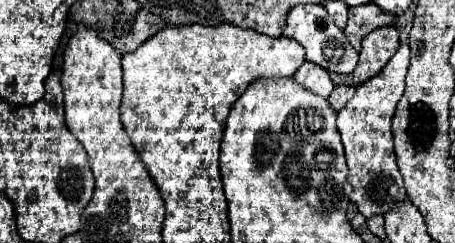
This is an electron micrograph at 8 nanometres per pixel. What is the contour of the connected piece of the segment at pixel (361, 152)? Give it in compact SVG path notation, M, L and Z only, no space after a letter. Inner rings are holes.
M402 45L388 61L388 65L370 81L358 85L354 97L346 103L342 111L338 111L338 129L342 135L342 145L350 167L348 173L348 181L352 185L350 201L366 219L372 215L384 215L396 203L406 199L406 189L394 157L390 123L394 117L396 103L404 93L404 75L408 69L408 59L410 47Z

